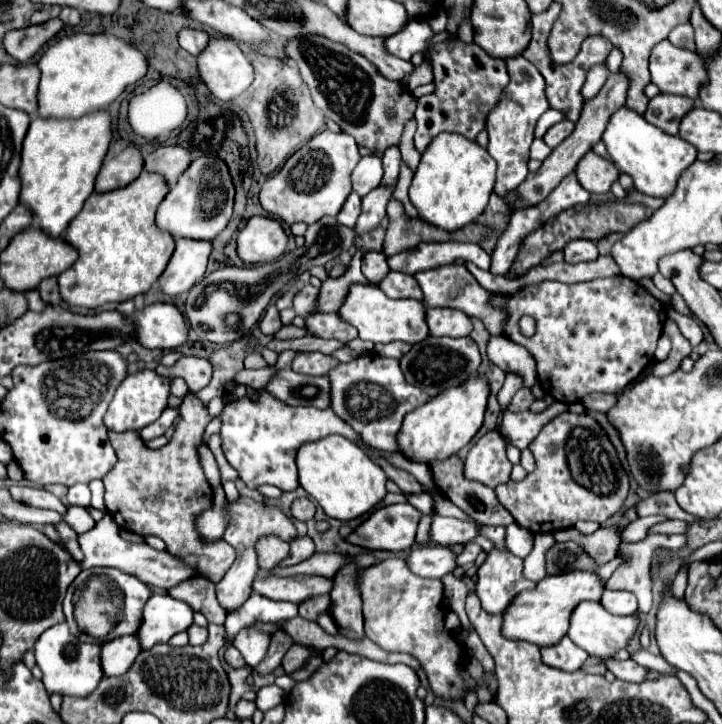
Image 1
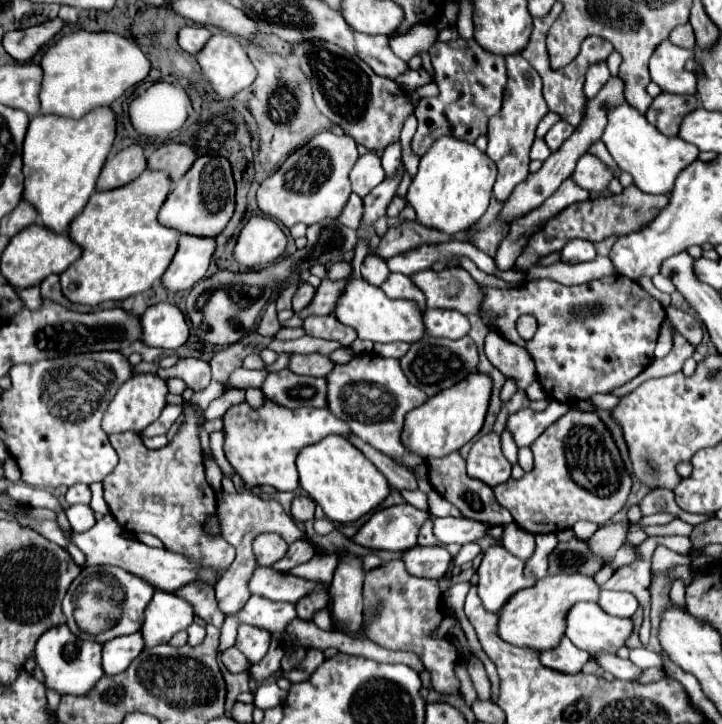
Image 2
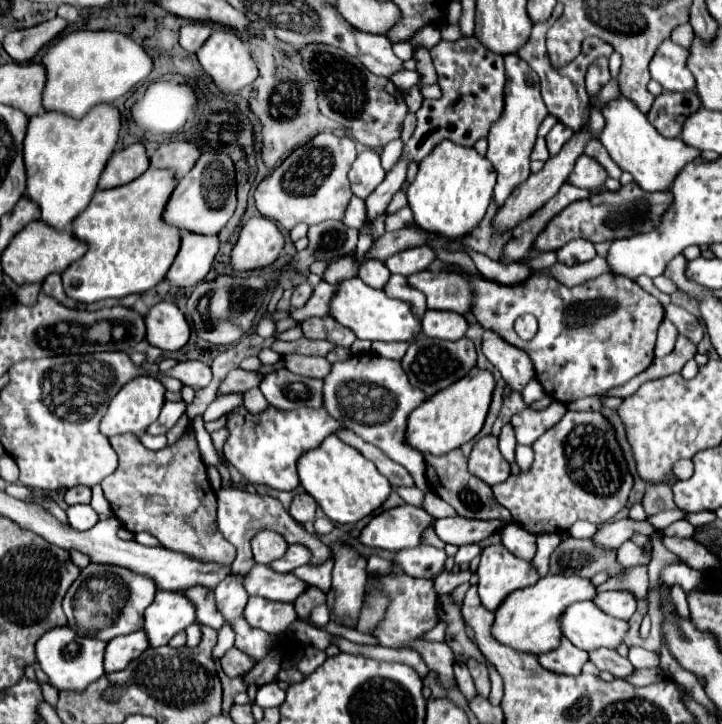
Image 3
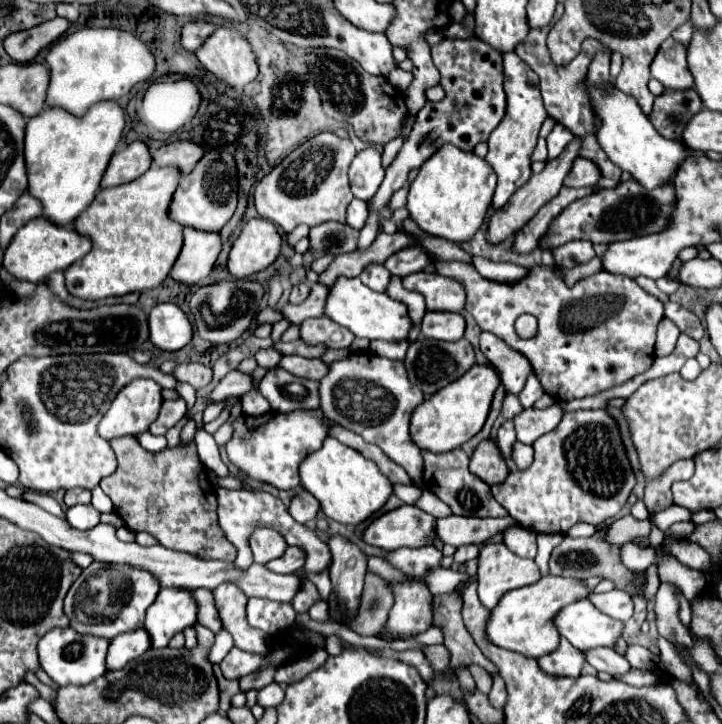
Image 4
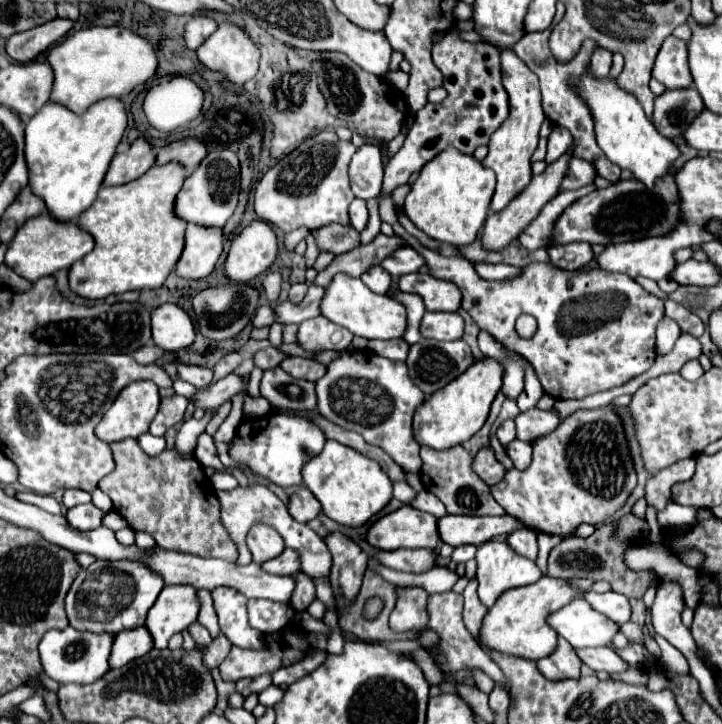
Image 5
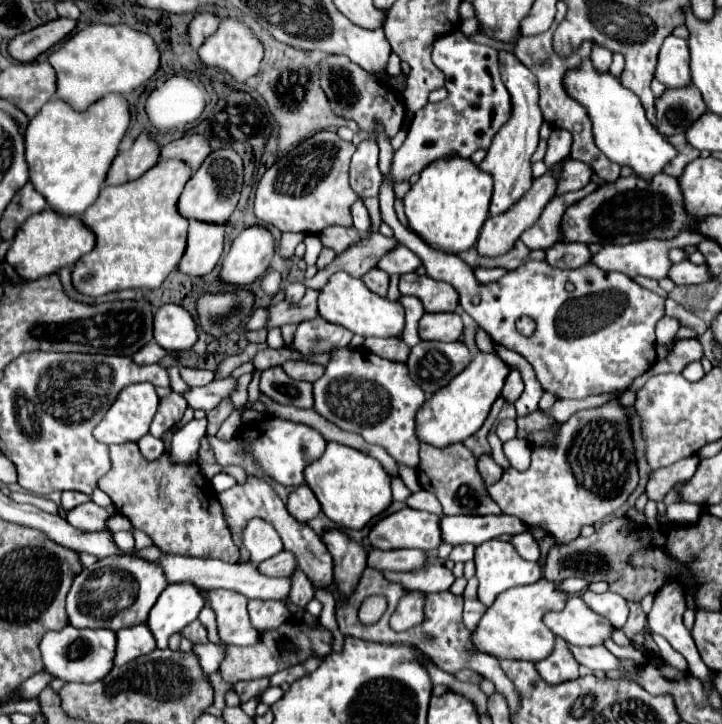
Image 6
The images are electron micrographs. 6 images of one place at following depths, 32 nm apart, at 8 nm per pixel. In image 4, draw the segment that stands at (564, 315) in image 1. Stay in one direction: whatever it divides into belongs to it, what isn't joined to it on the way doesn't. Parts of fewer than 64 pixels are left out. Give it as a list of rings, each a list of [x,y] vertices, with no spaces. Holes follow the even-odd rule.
[[[436,256],[432,258],[438,266],[438,274],[452,276],[466,284],[466,310],[474,316],[478,326],[522,352],[530,360],[544,392],[558,402],[592,396],[624,384],[636,374],[646,372],[654,362],[656,328],[664,318],[664,306],[628,276],[600,272],[568,288],[554,268],[536,266],[530,268],[526,278],[512,284],[500,284],[482,280],[470,264],[440,262]],[[520,314],[538,318],[538,334],[530,340],[522,340],[514,332],[512,320]]]

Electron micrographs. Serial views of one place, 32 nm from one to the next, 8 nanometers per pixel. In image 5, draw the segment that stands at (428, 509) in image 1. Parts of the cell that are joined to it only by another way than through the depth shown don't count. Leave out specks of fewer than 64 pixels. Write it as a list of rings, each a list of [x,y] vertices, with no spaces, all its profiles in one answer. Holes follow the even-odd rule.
[[[406,482],[404,484],[394,484],[394,496],[400,500],[400,502],[404,502],[404,504],[410,504],[414,498],[416,498],[416,490],[412,488],[412,486],[408,486]]]

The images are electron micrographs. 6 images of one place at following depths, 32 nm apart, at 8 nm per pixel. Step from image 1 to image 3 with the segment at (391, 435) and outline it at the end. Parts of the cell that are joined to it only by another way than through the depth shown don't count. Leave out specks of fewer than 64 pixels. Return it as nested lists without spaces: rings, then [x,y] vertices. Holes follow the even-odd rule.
[[[376,354],[352,356],[346,362],[336,362],[332,364],[332,372],[324,378],[324,408],[328,414],[336,420],[342,420],[348,430],[380,448],[388,458],[408,468],[416,480],[416,486],[422,492],[428,492],[430,488],[424,478],[424,456],[404,442],[406,416],[424,400],[424,392],[408,382],[408,376],[398,360]]]

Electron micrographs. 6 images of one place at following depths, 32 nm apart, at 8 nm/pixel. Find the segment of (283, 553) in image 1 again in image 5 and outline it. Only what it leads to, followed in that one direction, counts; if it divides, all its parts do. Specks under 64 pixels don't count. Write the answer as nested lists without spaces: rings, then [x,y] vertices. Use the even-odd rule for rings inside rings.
[[[254,524],[246,542],[248,542],[248,548],[254,556],[252,560],[256,564],[264,564],[266,560],[280,556],[286,548],[282,536],[272,526],[266,526],[266,524]]]

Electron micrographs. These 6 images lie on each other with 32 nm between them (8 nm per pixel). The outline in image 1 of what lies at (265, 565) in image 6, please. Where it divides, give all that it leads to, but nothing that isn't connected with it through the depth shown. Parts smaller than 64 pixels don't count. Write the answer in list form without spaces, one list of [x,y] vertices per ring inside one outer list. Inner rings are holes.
[[[298,536],[296,540],[290,542],[290,554],[288,560],[284,560],[282,566],[290,566],[290,564],[298,564],[302,560],[308,560],[314,554],[314,542],[310,536]]]

